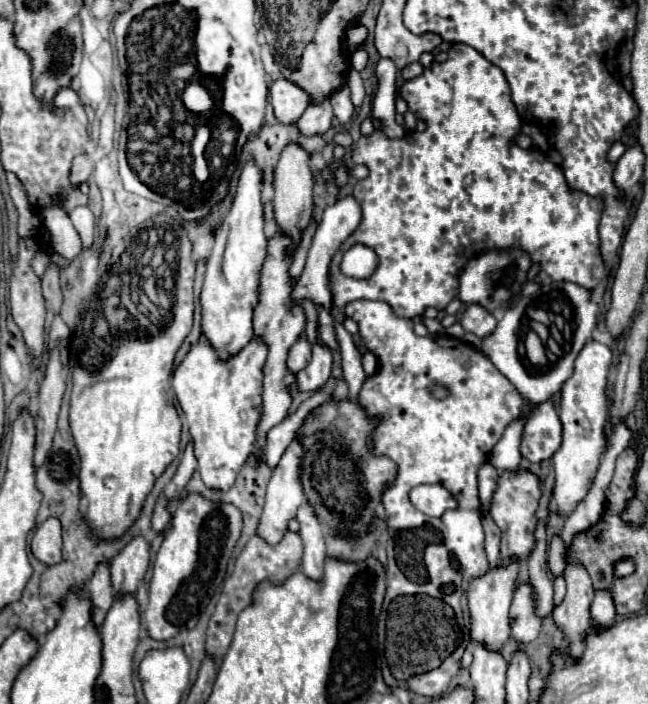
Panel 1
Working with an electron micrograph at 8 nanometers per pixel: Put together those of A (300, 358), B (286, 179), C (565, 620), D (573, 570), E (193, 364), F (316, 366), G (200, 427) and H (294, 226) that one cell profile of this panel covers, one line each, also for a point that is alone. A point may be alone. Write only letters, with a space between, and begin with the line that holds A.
A
B H
C D
E G
F

